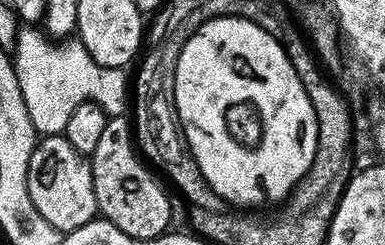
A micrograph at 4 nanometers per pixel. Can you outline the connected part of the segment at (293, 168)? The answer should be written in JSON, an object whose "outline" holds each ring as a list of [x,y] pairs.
{"outline":[[[212,17],[187,39],[175,71],[175,107],[195,163],[222,202],[273,205],[286,200],[315,159],[315,107],[291,59],[270,33],[242,17]]]}

